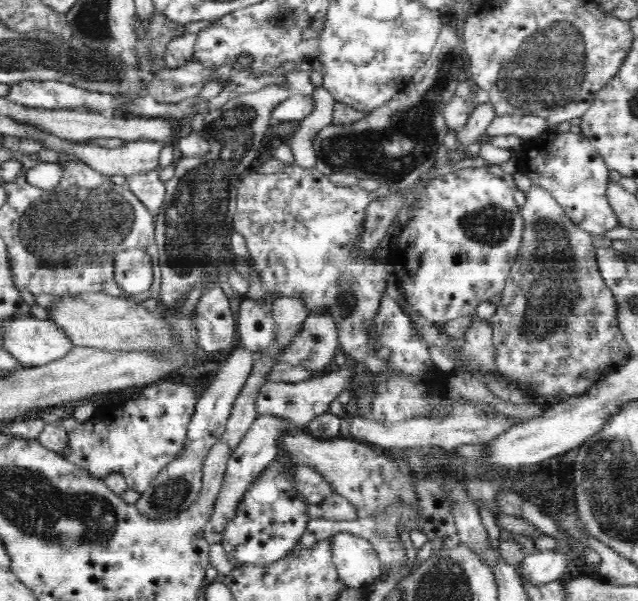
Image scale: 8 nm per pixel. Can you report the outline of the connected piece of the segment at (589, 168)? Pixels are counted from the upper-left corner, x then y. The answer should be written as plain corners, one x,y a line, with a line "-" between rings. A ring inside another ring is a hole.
550,124
541,135
526,139
523,147
516,153
519,157
517,171
526,174
539,189
546,190
577,226
599,242
605,231
616,227
618,216
606,197
609,171
606,162
586,136
570,131
558,133
555,125

